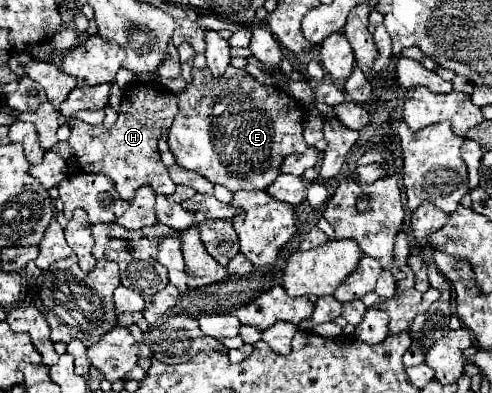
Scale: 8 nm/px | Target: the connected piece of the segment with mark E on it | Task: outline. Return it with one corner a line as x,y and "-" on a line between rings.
193,69
193,81
179,95
179,113
173,119
167,141
177,163
189,171
219,183
229,191
267,189
281,173
281,161
289,153
307,151
303,139
305,109
297,99
277,87
261,85
251,75
213,79
207,69

